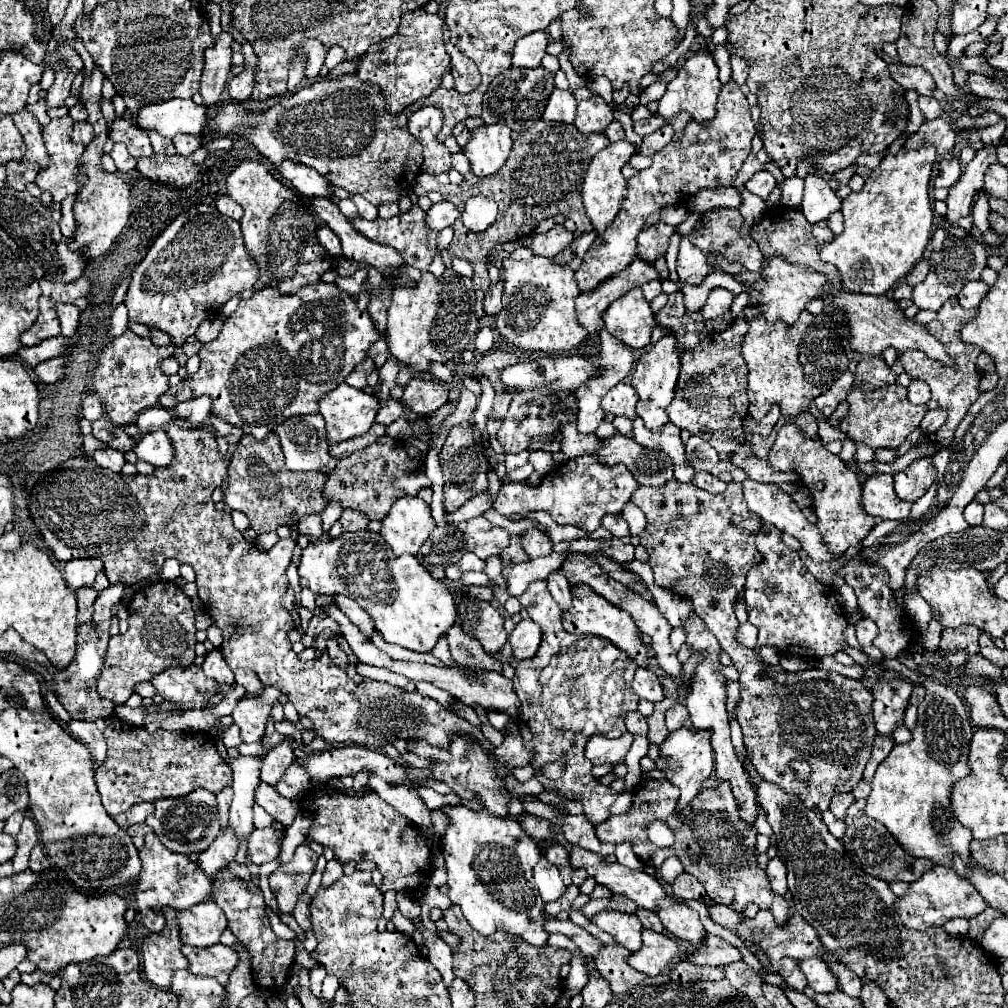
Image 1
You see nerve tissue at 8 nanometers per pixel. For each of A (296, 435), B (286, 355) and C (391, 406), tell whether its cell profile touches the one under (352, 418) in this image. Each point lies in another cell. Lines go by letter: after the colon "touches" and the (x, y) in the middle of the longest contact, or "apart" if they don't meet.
A: touches (324, 428)
B: touches (326, 394)
C: touches (377, 411)

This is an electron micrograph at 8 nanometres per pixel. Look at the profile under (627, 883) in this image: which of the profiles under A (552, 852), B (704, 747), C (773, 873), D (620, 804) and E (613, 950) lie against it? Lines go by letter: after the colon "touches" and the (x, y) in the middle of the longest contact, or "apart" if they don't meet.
A: touches (569, 862)
B: apart
C: apart
D: apart
E: apart

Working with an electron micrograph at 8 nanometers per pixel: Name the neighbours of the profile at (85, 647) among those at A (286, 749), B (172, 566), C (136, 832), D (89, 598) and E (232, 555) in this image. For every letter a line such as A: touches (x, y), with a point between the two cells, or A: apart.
A: apart
B: apart
C: apart
D: touches (93, 605)
E: touches (119, 583)

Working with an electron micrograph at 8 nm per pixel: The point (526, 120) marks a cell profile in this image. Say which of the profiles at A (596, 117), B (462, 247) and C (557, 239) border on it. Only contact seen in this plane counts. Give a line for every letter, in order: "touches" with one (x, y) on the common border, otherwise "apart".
A: apart
B: touches (528, 128)
C: apart

